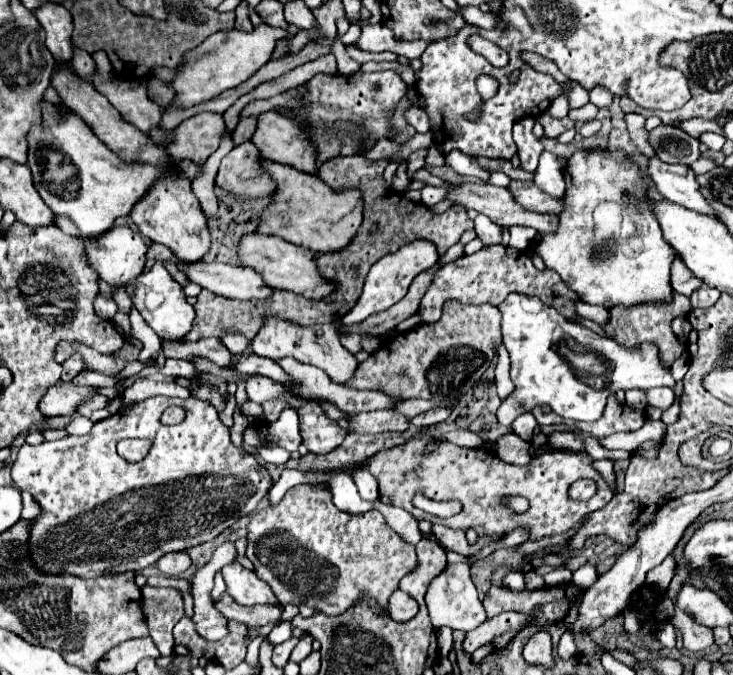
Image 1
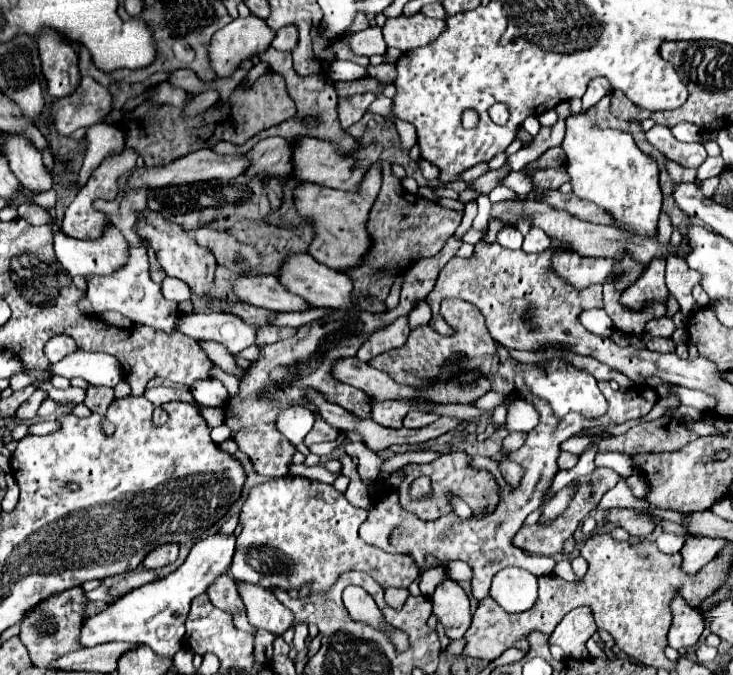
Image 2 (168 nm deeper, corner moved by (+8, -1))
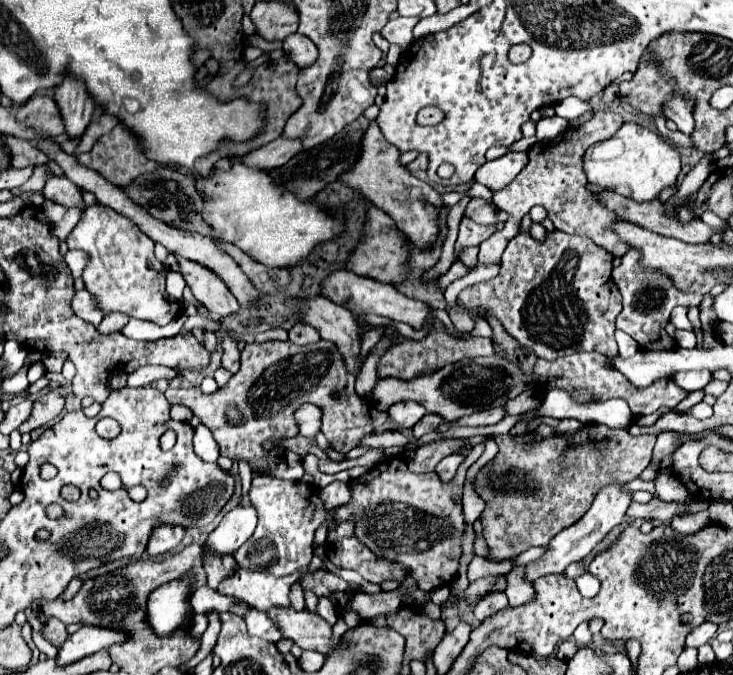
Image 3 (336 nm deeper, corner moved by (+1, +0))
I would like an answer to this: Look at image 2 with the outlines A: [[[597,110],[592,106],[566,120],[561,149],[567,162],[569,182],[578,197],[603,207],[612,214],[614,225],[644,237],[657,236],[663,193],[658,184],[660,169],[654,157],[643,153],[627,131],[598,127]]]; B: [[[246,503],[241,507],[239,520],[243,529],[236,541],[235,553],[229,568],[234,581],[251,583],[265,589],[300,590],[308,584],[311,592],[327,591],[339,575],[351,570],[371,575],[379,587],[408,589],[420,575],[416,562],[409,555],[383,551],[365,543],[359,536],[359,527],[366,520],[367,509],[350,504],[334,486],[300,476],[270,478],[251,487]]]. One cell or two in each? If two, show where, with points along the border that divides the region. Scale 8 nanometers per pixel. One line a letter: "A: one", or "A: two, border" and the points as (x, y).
A: one
B: one

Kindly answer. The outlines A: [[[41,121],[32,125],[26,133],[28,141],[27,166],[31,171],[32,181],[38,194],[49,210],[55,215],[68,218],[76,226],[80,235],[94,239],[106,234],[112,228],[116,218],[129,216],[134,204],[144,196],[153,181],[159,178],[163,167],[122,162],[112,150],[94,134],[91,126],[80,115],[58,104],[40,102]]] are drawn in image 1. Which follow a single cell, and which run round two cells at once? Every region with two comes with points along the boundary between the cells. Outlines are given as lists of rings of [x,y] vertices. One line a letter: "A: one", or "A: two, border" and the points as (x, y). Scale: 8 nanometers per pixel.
A: one

